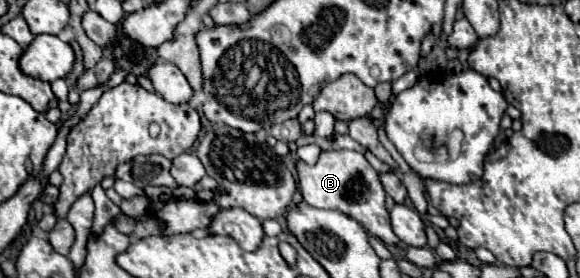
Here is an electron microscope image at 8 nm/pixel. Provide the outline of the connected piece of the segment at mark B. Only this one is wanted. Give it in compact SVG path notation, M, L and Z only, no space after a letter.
M324 150L314 166L298 160L298 190L304 202L322 210L340 210L342 214L358 220L370 236L380 238L384 244L396 244L398 238L392 232L388 210L384 208L386 192L378 182L378 172L366 162L364 154L354 150Z

